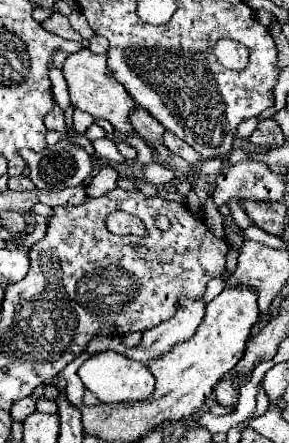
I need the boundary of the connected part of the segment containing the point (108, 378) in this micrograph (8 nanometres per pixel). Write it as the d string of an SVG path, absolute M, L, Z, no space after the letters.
M101 352L99 356L85 360L83 366L77 370L77 374L83 380L85 388L91 390L105 404L125 402L125 400L143 400L151 396L151 392L155 390L155 376L149 372L149 368L117 352Z

